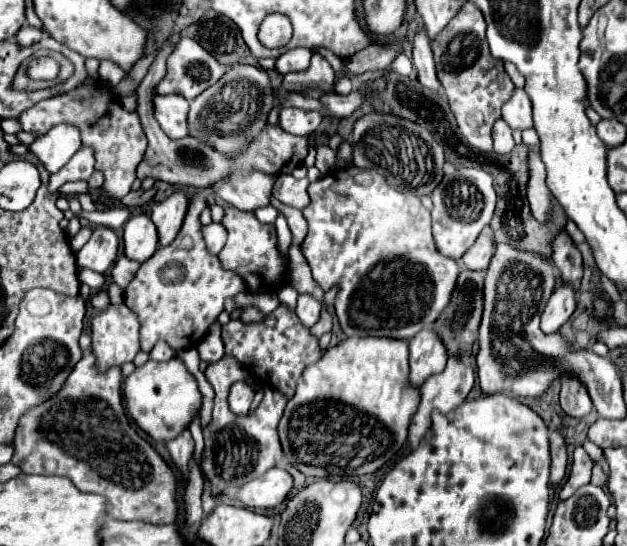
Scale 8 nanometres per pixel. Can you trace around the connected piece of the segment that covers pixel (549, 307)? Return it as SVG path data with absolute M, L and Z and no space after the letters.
M560 284L544 308L542 326L540 326L542 332L548 332L548 334L558 332L562 324L572 316L574 310L576 310L576 292L570 286Z

